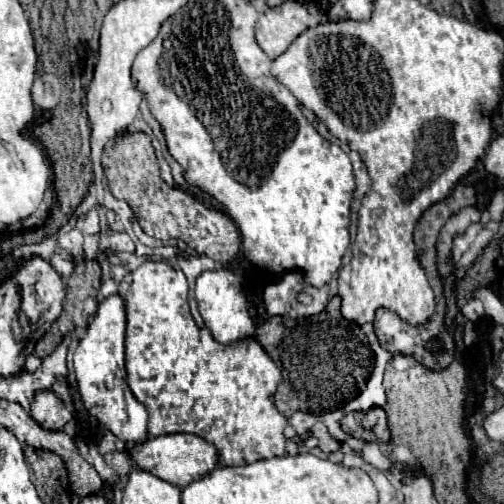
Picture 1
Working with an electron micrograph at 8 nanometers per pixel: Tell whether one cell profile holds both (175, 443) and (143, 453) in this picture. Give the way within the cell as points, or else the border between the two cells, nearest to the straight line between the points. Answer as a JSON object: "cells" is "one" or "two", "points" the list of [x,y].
{"cells":"one","points":[[158,444]]}

